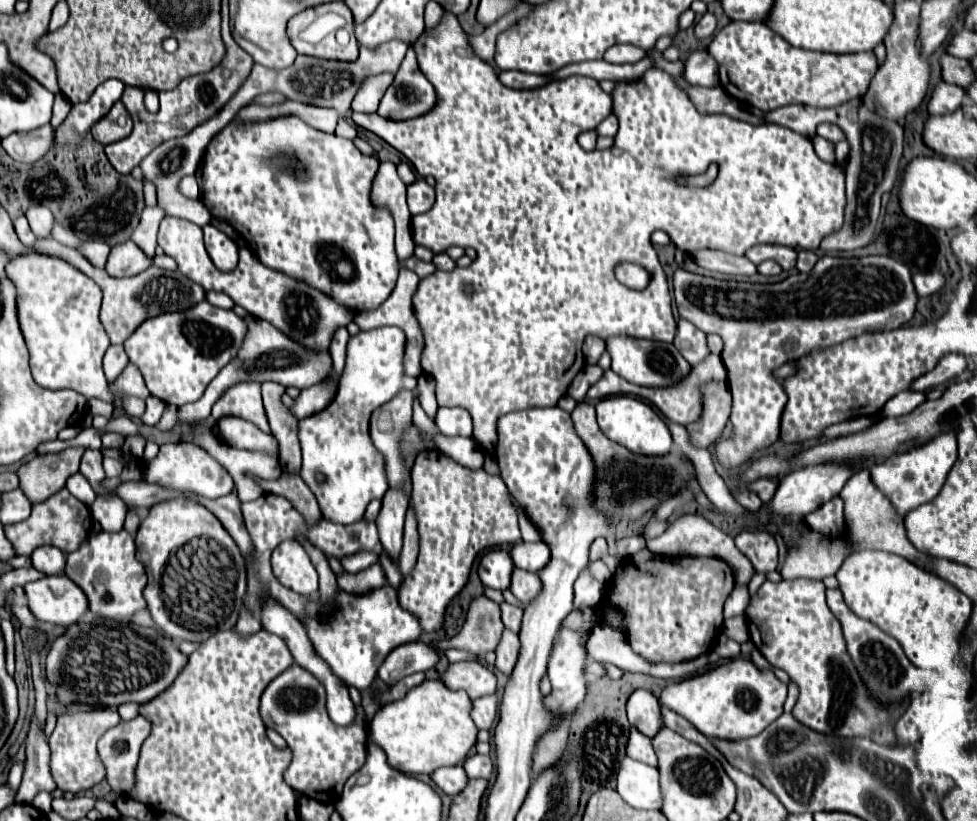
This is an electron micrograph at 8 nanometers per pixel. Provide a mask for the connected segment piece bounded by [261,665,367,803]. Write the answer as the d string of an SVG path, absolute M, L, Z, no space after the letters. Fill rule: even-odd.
M291 665L277 675L261 697L261 717L267 727L273 727L291 747L293 759L285 771L285 783L297 793L335 803L345 781L365 763L365 715L357 707L357 723L351 727L335 725L325 709L325 689L317 677L299 665Z

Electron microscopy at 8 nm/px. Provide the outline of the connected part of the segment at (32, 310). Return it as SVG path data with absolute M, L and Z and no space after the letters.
M39 251L9 255L5 273L17 289L17 317L31 355L35 383L45 389L75 389L87 399L97 397L113 403L101 367L109 337L99 321L99 285L61 257Z

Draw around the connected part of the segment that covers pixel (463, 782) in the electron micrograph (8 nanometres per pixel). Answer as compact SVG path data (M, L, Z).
M455 765L455 767L441 767L437 769L431 779L437 783L439 789L443 789L447 795L455 795L455 793L461 793L461 789L467 787L467 773L461 765Z

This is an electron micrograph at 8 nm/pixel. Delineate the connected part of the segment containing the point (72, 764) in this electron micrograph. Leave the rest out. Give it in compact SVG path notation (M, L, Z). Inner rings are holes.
M99 707L91 711L65 711L59 715L57 727L49 737L51 773L59 789L79 793L91 789L93 785L105 779L103 761L99 759L99 751L97 751L97 741L105 731L115 727L119 721L121 717L117 713L117 707Z

